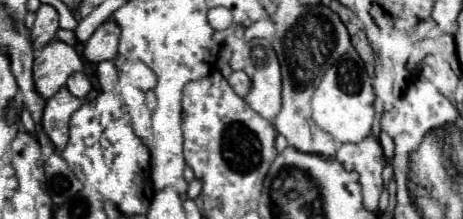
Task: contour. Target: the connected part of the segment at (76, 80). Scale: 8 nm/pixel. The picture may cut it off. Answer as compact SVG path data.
M72 73L68 77L68 83L66 83L66 89L74 95L74 97L86 97L86 93L90 91L90 81L86 79L84 73Z

